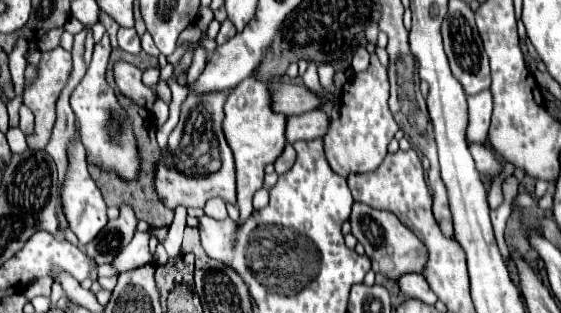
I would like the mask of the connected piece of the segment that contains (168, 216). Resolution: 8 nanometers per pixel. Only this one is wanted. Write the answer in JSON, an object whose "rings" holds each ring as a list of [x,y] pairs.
{"rings":[[[96,165],[88,167],[90,177],[96,181],[98,189],[102,191],[102,197],[106,205],[120,205],[128,203],[134,205],[136,217],[144,219],[150,227],[164,227],[172,223],[174,211],[162,205],[158,195],[152,187],[152,175],[140,173],[140,181],[120,181],[116,173],[104,173],[102,169],[96,169]]]}

